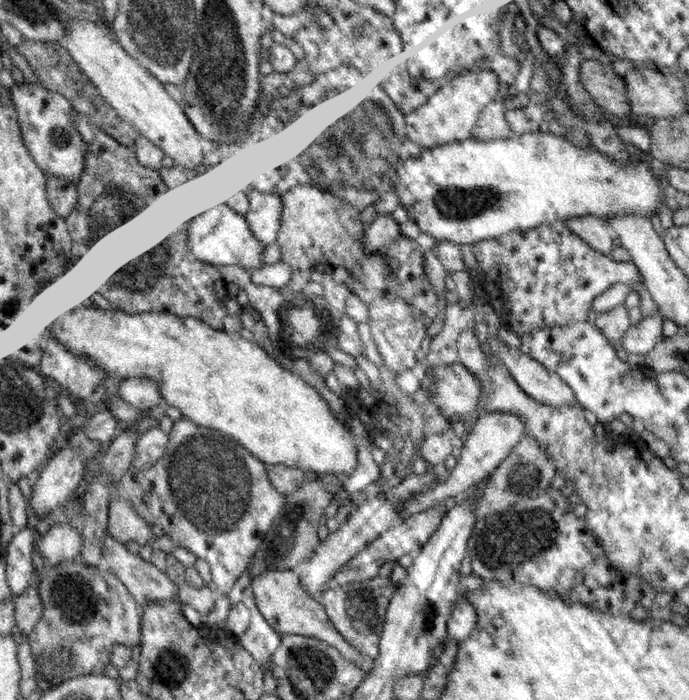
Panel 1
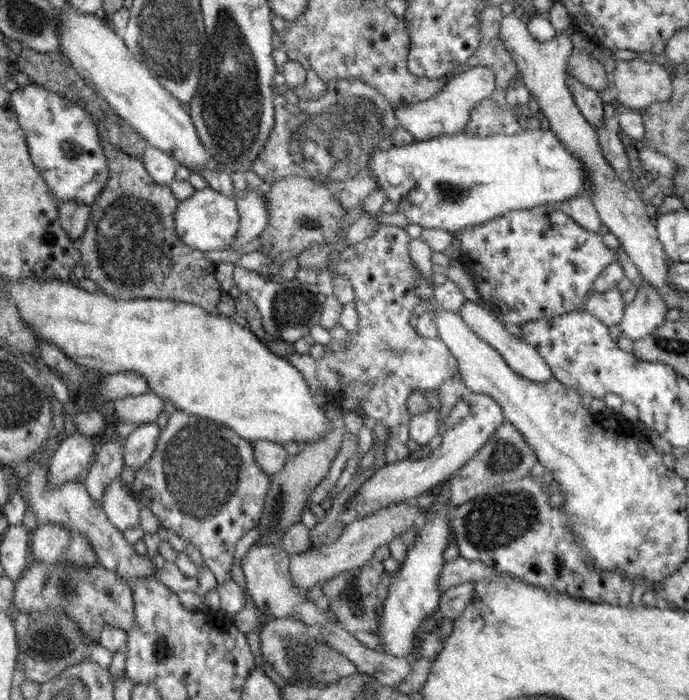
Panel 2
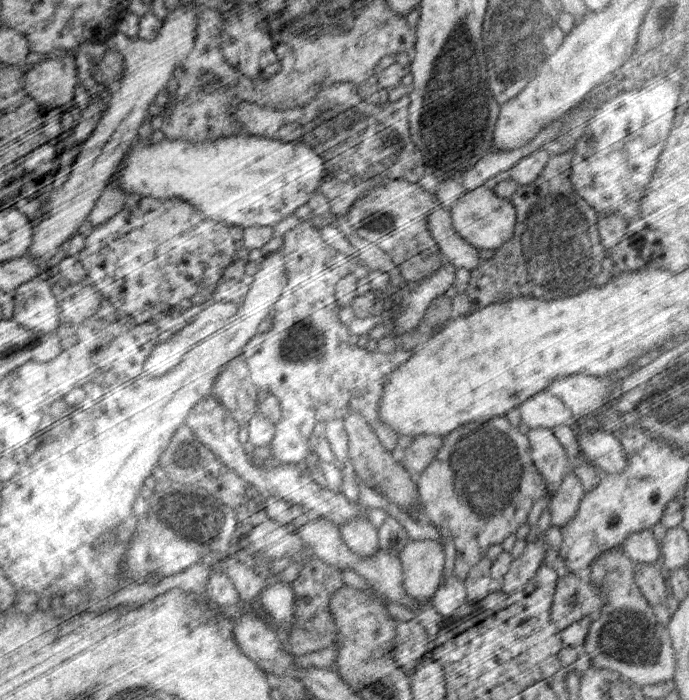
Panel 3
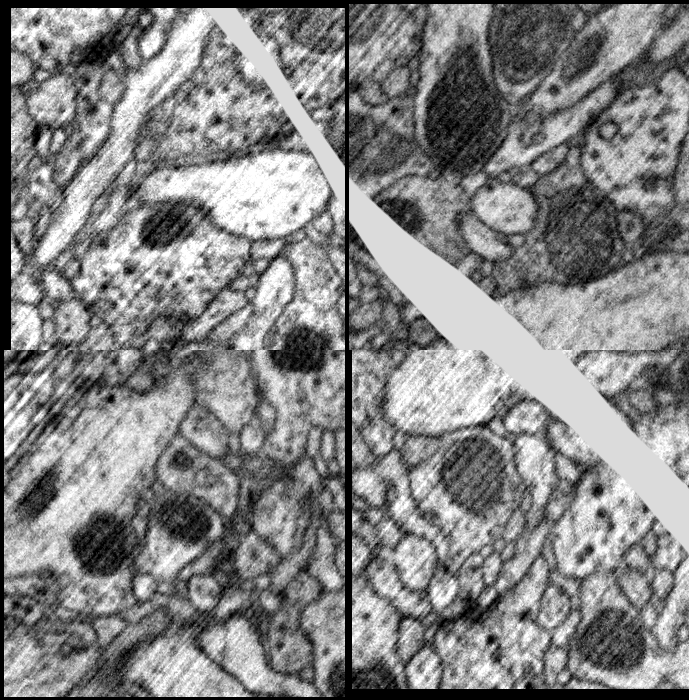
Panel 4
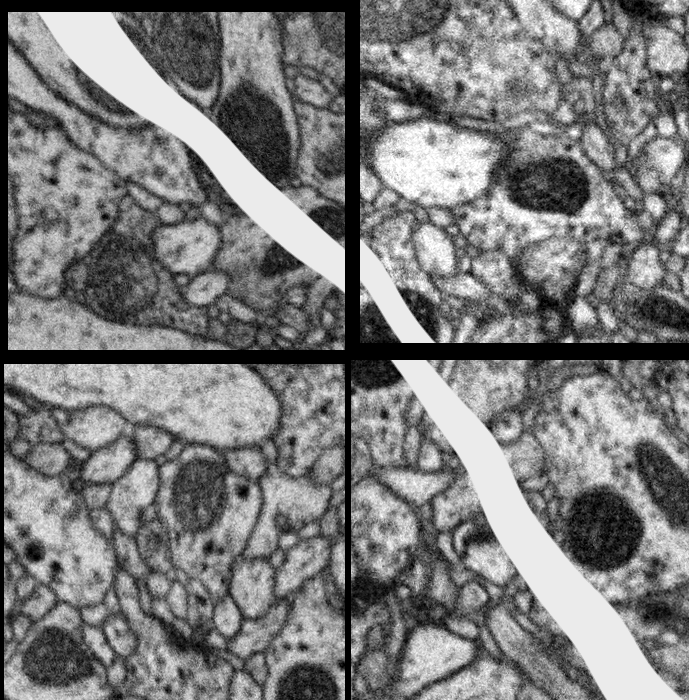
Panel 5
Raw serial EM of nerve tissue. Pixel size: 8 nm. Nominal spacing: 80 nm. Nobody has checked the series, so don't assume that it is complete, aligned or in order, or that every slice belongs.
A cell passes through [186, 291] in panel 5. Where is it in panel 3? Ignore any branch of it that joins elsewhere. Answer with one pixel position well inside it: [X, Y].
[460, 254]

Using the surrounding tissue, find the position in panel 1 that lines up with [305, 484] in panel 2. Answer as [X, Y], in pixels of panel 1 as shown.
[319, 504]

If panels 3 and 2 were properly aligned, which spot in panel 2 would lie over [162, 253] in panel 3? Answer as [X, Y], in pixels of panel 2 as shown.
[526, 253]

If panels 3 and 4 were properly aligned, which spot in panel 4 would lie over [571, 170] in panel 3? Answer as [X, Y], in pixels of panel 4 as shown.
[590, 160]

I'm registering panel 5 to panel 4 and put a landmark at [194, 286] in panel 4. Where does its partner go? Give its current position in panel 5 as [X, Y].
[523, 251]

